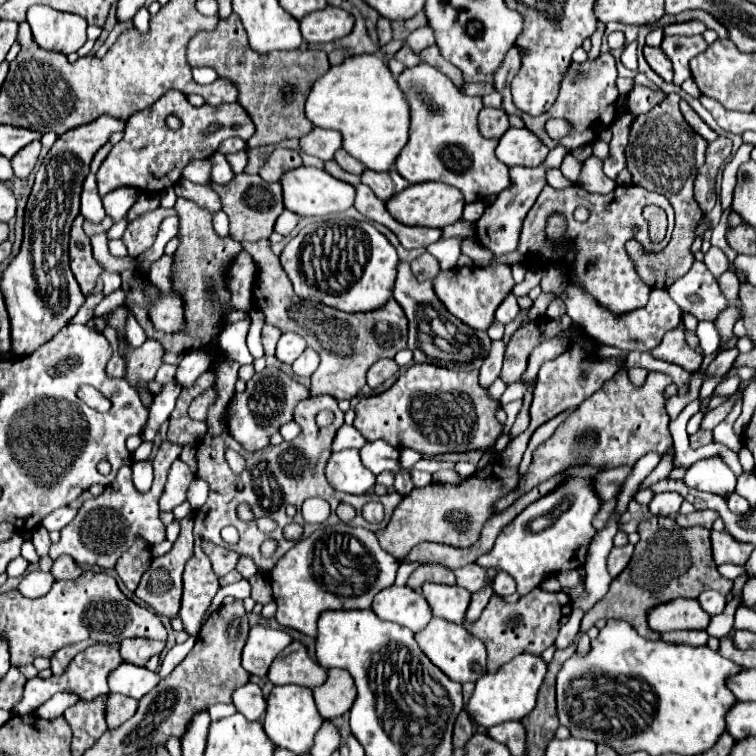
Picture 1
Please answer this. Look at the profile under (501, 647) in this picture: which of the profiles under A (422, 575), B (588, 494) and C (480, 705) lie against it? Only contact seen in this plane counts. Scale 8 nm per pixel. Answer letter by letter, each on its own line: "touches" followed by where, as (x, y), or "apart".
A: apart
B: touches (529, 591)
C: touches (512, 659)

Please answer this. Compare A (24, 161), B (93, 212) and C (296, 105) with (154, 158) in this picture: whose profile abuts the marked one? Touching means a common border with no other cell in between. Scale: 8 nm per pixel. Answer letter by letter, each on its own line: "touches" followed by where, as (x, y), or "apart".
A: apart
B: touches (97, 186)
C: touches (249, 117)

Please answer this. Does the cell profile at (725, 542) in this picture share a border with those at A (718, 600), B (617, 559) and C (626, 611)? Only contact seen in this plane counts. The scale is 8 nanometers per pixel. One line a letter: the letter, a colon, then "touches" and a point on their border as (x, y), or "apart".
A: apart
B: apart
C: touches (711, 549)

